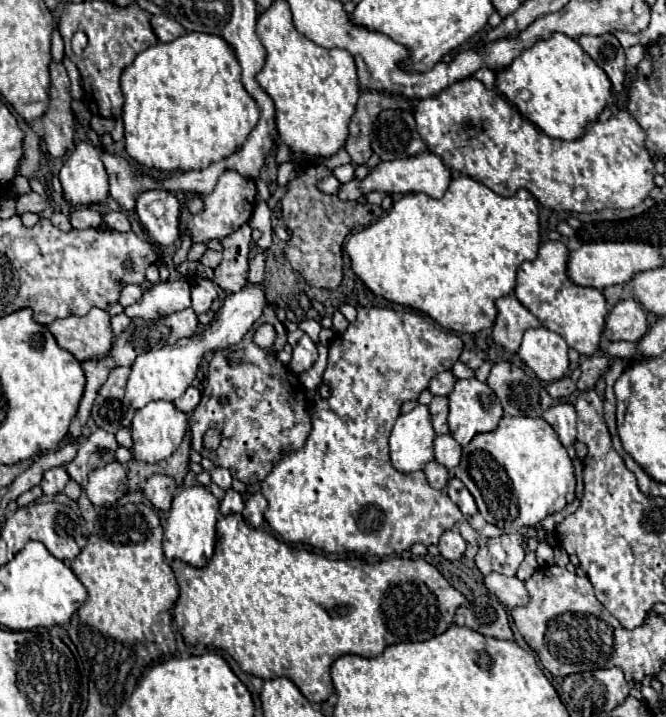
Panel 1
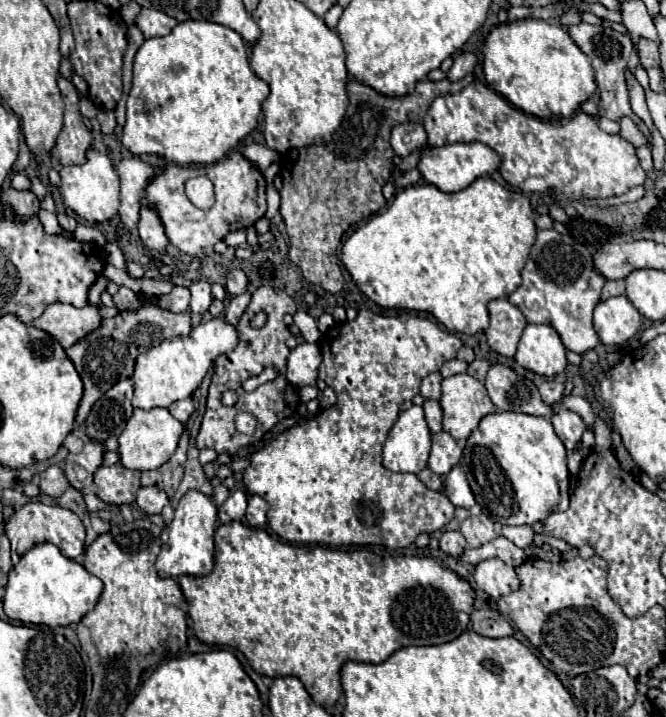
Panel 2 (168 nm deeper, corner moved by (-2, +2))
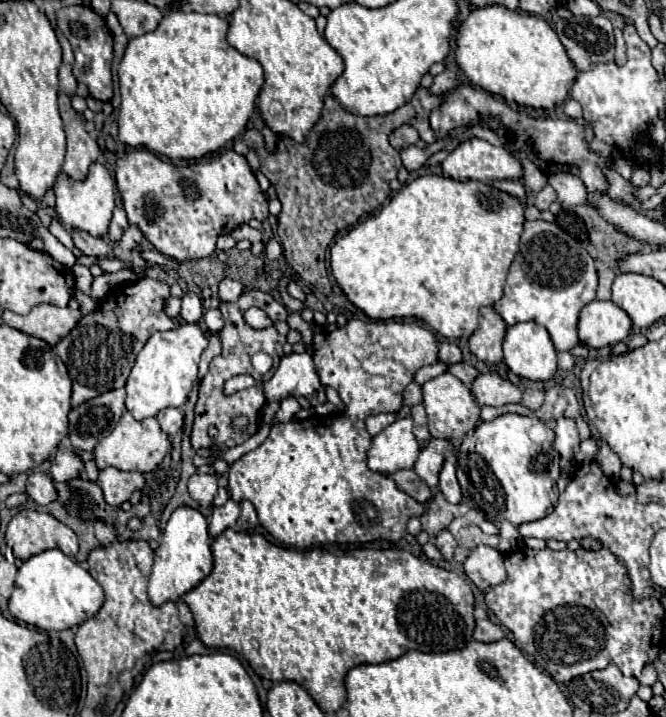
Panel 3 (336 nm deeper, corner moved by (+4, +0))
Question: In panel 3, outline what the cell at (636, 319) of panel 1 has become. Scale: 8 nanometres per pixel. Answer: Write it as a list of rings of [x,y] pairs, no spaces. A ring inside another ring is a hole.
[[[592,301],[580,311],[578,333],[588,347],[608,347],[624,341],[630,335],[632,319],[612,301]]]

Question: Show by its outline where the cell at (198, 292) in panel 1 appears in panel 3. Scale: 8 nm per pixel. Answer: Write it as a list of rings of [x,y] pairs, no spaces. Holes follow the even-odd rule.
[[[194,291],[184,293],[184,297],[182,297],[182,313],[180,315],[182,315],[182,319],[186,323],[198,323],[202,319],[204,309],[202,309],[202,299],[200,299],[198,293],[194,293]]]

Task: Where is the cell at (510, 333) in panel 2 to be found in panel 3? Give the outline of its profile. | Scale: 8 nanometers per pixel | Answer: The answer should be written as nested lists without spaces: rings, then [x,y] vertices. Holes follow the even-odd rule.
[[[482,307],[480,309],[480,327],[478,327],[478,331],[474,331],[474,335],[470,339],[472,353],[482,361],[500,363],[506,327],[508,325],[504,323],[504,319],[492,307]]]

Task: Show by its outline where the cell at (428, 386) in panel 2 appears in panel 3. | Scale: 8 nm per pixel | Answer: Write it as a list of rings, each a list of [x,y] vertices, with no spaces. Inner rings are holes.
[[[412,381],[412,383],[406,387],[406,391],[404,391],[404,403],[412,407],[412,405],[422,403],[422,399],[424,399],[424,395],[422,395],[422,385],[418,385],[416,381]]]

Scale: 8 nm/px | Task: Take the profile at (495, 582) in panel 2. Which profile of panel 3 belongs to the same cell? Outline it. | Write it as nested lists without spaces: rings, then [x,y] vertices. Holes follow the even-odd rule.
[[[476,547],[464,561],[464,573],[480,591],[488,591],[506,581],[504,555],[492,547]]]

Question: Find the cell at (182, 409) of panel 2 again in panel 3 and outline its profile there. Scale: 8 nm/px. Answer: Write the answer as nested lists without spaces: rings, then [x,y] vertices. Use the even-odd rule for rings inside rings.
[[[168,407],[168,409],[160,411],[160,413],[156,415],[156,419],[158,419],[158,423],[160,423],[162,431],[166,431],[168,435],[174,435],[174,433],[178,433],[178,431],[180,431],[184,415],[182,415],[182,411],[180,411],[180,409],[176,409],[176,407]]]

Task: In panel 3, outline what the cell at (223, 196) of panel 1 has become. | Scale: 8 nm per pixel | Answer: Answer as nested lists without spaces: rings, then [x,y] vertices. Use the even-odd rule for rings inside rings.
[[[138,149],[116,163],[116,183],[128,221],[136,225],[160,253],[178,263],[212,255],[220,235],[232,233],[250,219],[262,221],[268,217],[268,201],[262,195],[246,157],[232,149],[220,153],[212,161],[186,165],[176,165],[156,157],[152,151]],[[180,179],[196,183],[200,191],[196,201],[190,201],[184,195]]]

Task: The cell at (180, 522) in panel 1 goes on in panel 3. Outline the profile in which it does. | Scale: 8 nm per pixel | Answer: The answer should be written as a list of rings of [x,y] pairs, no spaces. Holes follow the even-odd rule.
[[[178,507],[162,533],[160,547],[156,549],[150,581],[148,581],[148,597],[154,605],[162,605],[164,601],[178,601],[186,591],[196,587],[210,571],[212,571],[212,553],[210,553],[212,537],[208,533],[206,517],[194,507]]]

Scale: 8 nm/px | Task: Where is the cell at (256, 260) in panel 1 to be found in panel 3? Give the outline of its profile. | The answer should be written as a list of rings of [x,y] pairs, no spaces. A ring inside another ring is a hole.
[[[210,331],[210,343],[206,347],[206,351],[202,353],[202,359],[200,359],[200,371],[198,371],[198,379],[202,379],[208,371],[208,363],[220,353],[220,331]]]

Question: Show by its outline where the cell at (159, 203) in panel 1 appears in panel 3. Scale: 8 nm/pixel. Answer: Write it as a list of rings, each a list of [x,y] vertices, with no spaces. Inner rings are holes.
[[[130,225],[126,231],[124,231],[124,235],[122,235],[122,243],[118,243],[122,249],[126,249],[126,251],[130,251],[130,249],[136,249],[136,247],[140,247],[140,243],[144,241],[144,235],[142,235],[142,231],[138,231],[138,227],[134,227],[134,225]]]

